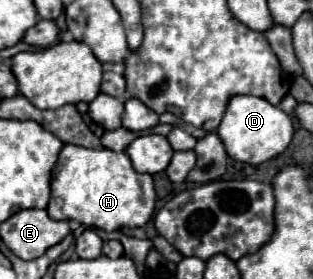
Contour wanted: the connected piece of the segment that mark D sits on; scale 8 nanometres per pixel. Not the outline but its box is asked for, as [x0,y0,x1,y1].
[217,95,293,165]

